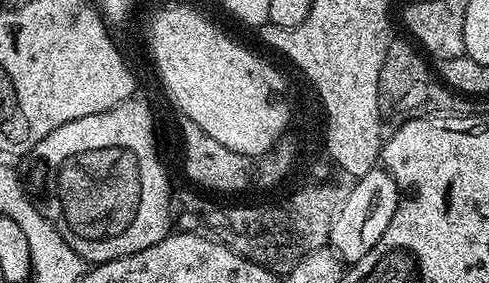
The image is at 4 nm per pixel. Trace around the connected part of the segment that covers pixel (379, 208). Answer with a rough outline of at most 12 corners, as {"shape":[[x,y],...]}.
{"shape":[[383,169],[359,176],[328,234],[348,265],[382,241],[401,196]]}

